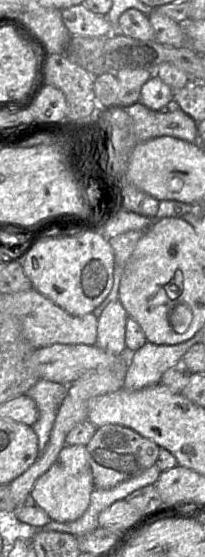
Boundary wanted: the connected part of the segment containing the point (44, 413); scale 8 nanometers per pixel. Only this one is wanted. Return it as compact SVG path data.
M40 379L27 391L38 408L38 419L32 426L38 437L38 450L41 455L49 442L58 410L67 395L68 385Z

